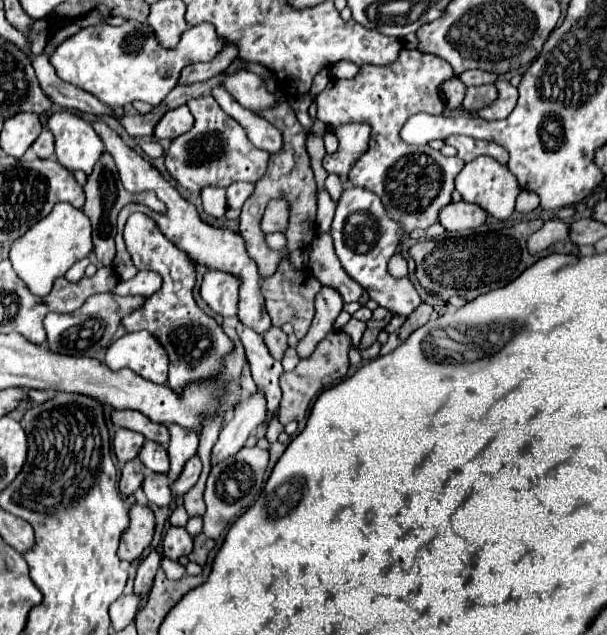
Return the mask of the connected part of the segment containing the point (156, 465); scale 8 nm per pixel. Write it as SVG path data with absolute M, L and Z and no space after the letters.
M146 440L140 454L138 454L140 462L144 462L144 466L148 466L154 472L162 472L166 474L170 470L170 462L168 462L168 452L162 444L158 442L150 442Z

